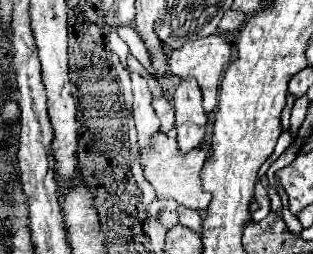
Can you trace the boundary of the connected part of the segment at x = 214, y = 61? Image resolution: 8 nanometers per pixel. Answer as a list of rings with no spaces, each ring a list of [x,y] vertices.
[[[213,34],[207,38],[199,38],[193,42],[183,44],[179,50],[173,50],[169,56],[169,74],[179,76],[179,80],[187,80],[187,78],[195,78],[203,90],[203,102],[205,102],[205,112],[213,112],[215,108],[215,90],[219,90],[219,82],[217,78],[221,78],[221,74],[225,72],[225,68],[231,62],[231,44],[225,42],[221,36]]]

